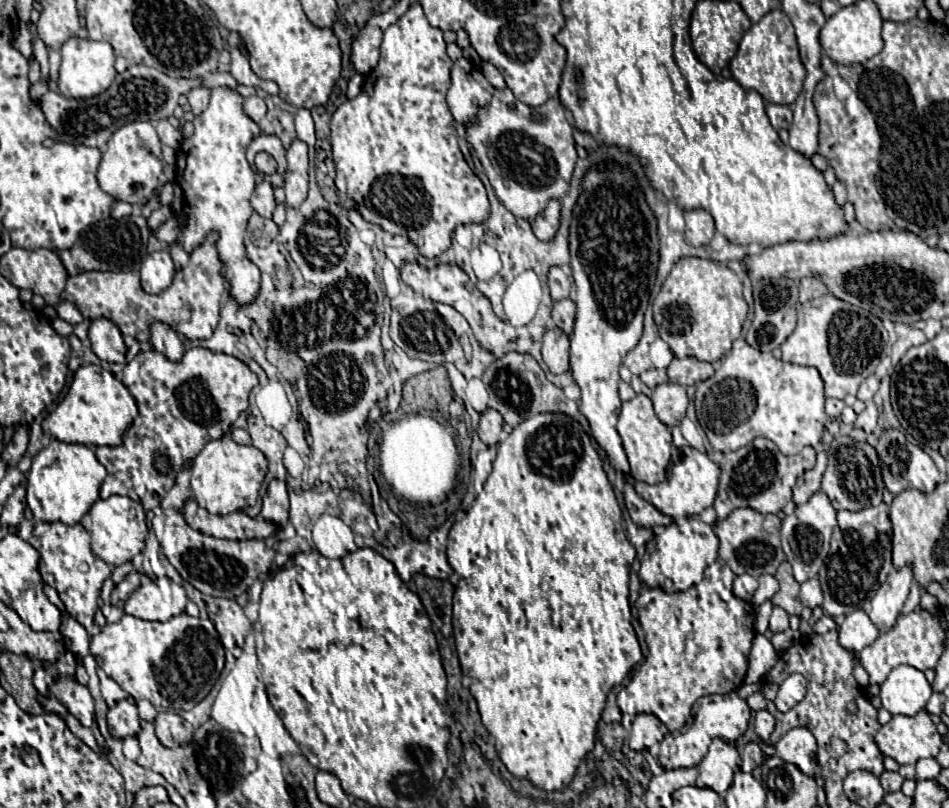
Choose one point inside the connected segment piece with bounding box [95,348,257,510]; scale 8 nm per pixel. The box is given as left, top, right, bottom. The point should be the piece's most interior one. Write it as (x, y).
(182, 405)

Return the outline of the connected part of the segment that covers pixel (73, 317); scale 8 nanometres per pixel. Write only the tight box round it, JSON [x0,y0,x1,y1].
[57,302,83,326]

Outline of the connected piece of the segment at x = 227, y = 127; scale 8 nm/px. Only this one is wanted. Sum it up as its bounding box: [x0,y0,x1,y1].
[171,86,261,304]

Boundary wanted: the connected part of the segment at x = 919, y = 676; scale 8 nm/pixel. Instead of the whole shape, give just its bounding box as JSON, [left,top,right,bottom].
[881,666,931,716]

